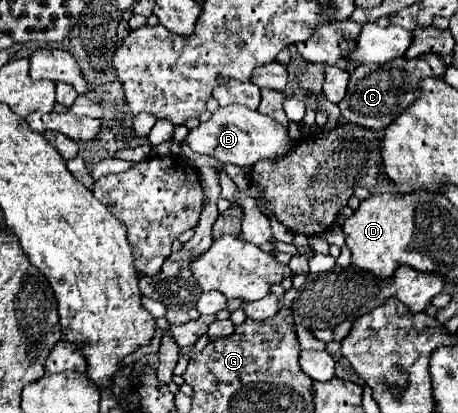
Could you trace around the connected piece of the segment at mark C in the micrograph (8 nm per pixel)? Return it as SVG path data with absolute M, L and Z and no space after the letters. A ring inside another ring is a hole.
M398 58L392 62L386 62L382 66L358 66L350 72L350 84L344 100L338 104L342 118L346 122L358 124L366 130L380 132L384 130L400 112L404 112L406 106L418 96L418 80L422 76L432 76L432 70L426 60L408 60Z

